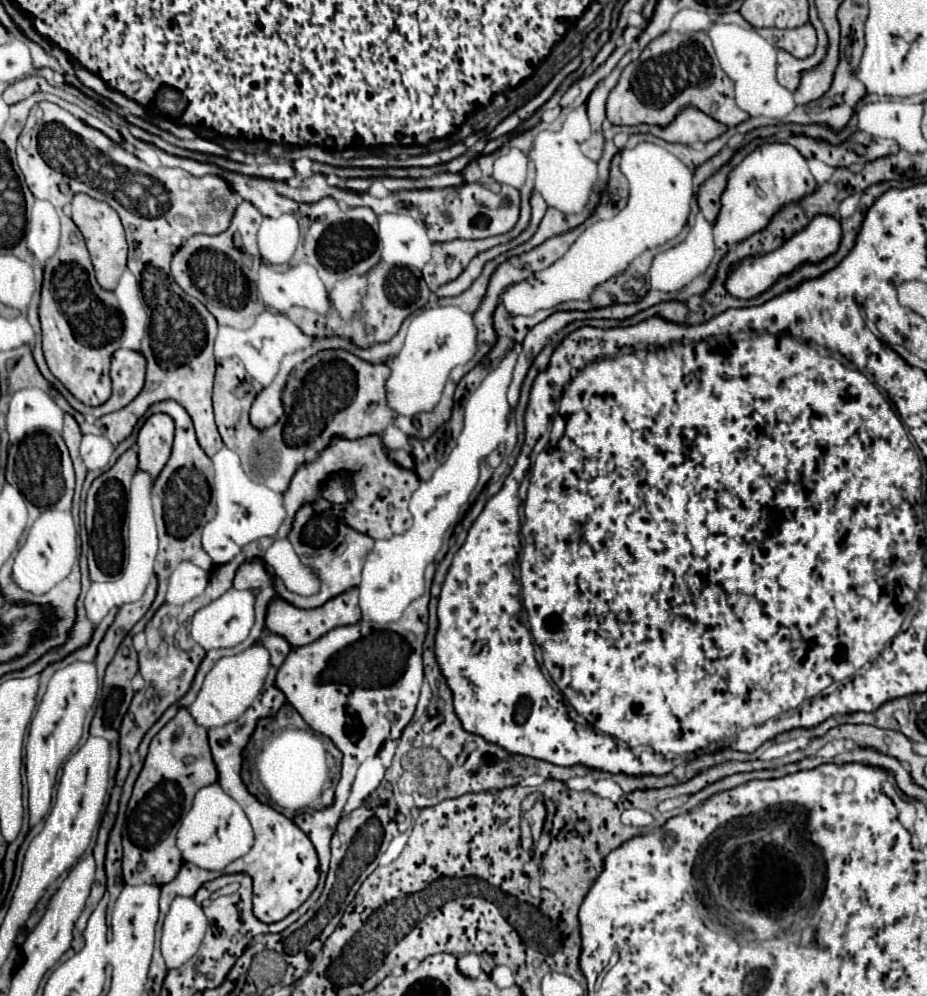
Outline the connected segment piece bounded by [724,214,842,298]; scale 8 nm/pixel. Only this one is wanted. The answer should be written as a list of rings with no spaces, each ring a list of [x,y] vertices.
[[[818,214],[810,220],[810,224],[804,230],[800,230],[792,238],[788,238],[778,250],[772,250],[772,252],[756,256],[756,258],[744,258],[744,262],[736,262],[736,266],[732,266],[732,274],[728,274],[728,278],[726,278],[724,286],[734,298],[754,298],[754,296],[762,294],[764,290],[768,290],[780,276],[792,272],[798,264],[820,262],[822,258],[834,254],[838,250],[840,238],[842,238],[840,222],[832,216]]]

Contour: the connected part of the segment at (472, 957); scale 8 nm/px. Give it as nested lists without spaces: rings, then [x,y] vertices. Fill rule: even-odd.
[[[466,954],[466,956],[458,956],[458,970],[470,978],[476,978],[482,968],[480,968],[480,960],[476,954]]]

